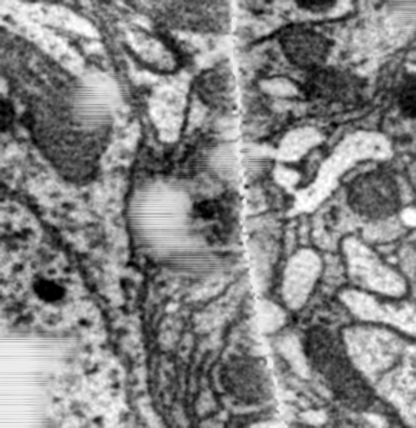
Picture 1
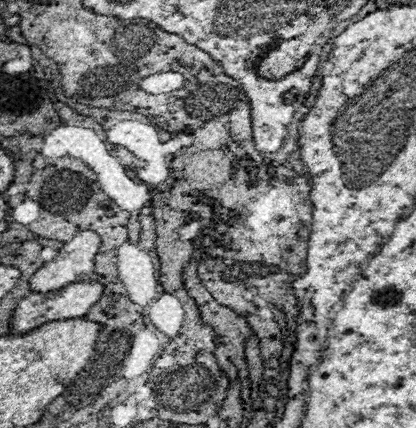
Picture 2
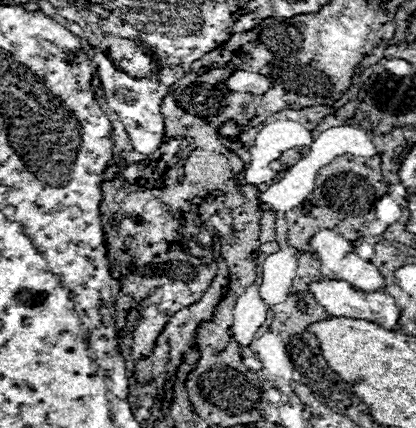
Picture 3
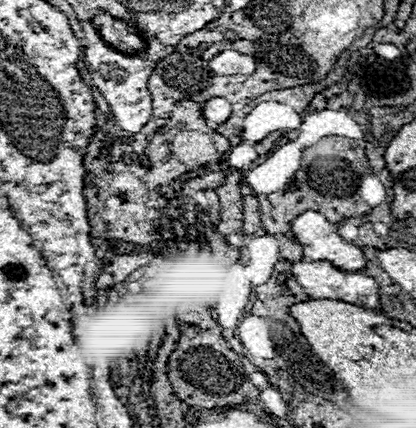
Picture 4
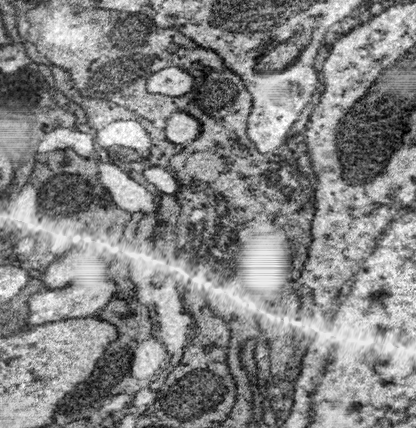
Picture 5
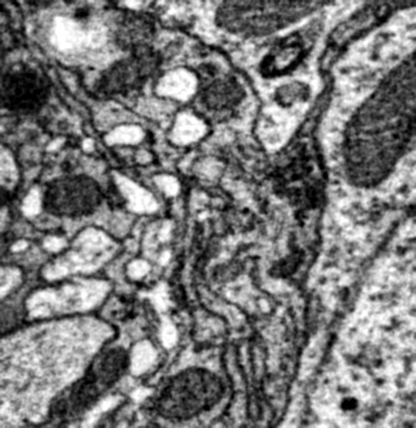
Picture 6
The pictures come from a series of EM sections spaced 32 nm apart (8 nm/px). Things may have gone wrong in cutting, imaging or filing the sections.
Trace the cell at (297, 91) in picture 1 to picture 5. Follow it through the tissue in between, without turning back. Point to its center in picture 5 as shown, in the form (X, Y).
(175, 82)

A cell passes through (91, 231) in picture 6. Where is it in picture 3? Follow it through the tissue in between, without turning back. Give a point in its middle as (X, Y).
(337, 258)

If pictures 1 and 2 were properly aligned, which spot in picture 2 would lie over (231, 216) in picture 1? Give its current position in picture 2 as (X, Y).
(208, 224)

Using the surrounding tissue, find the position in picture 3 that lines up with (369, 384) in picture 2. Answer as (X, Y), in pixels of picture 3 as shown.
(46, 384)

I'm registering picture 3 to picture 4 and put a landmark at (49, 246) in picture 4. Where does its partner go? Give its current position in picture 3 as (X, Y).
(64, 270)

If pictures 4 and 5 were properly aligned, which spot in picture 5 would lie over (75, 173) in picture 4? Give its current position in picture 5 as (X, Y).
(321, 194)

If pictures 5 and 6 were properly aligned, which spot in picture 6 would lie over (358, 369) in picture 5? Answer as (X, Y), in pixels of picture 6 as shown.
(353, 368)

